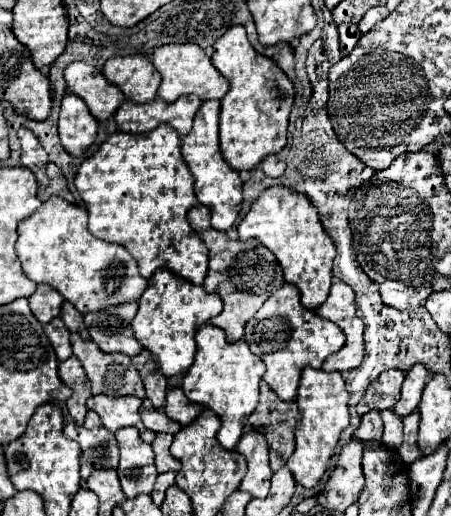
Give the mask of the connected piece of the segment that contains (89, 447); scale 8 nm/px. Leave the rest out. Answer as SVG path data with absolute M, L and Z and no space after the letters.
M90 410L86 416L86 422L82 426L78 424L66 424L64 434L70 440L76 440L80 444L80 476L82 480L88 480L90 472L96 468L118 468L118 442L116 436L106 430L100 422L100 416Z

